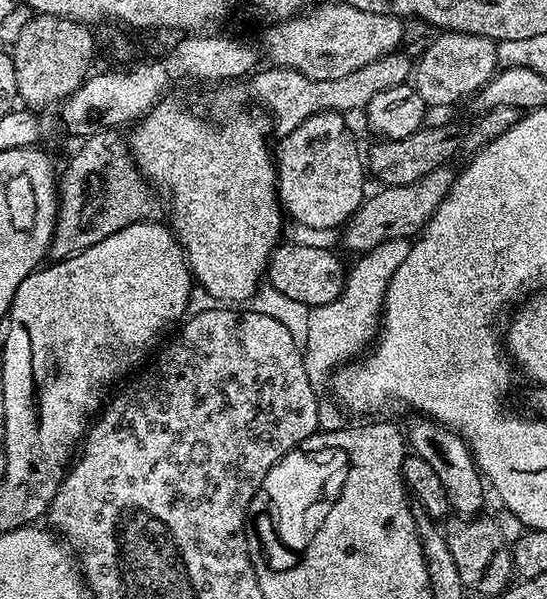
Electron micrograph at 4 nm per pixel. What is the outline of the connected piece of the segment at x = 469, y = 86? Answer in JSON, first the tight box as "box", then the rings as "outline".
{"box":[413,32,496,106],"outline":[[[444,32],[436,35],[418,57],[413,68],[413,86],[417,94],[431,106],[458,105],[458,100],[472,97],[496,71],[496,41],[473,34]]]}

